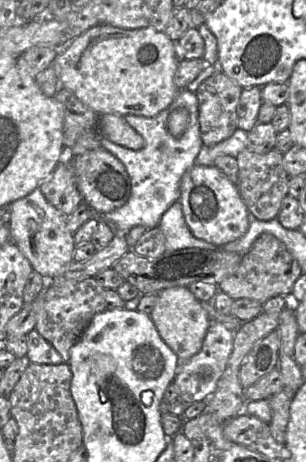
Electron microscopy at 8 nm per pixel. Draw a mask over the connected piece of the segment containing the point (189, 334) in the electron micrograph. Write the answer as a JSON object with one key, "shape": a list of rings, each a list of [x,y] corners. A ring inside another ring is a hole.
{"shape":[[[187,287],[163,289],[150,314],[160,337],[177,354],[181,361],[187,361],[200,352],[204,338],[212,321],[201,303]]]}

